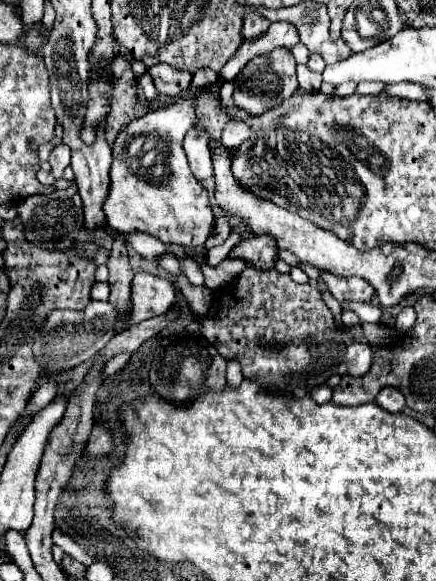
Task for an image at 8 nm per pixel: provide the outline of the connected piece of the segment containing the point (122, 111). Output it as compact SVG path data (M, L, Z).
M118 55L112 63L112 73L114 73L114 101L112 101L112 115L108 117L106 123L106 141L112 147L118 133L138 117L144 117L150 111L150 103L146 101L140 85L134 79L130 63Z

